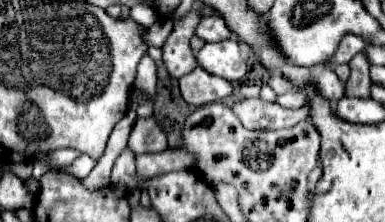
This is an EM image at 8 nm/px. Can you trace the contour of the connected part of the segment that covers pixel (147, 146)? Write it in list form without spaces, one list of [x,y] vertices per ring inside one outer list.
[[[138,118],[130,132],[128,148],[136,155],[144,152],[164,152],[168,148],[168,142],[162,124],[156,118]]]

